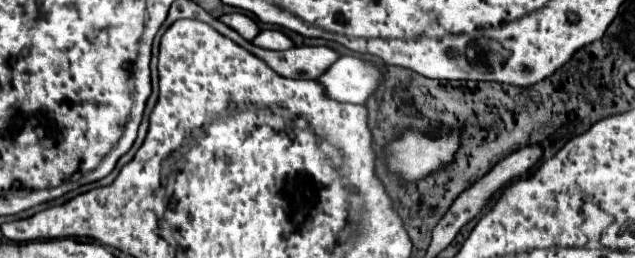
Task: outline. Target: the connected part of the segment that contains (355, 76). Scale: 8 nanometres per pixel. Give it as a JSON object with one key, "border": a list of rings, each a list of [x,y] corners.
{"border":[[[340,57],[318,83],[324,87],[326,95],[344,103],[364,103],[380,83],[382,73],[358,57]]]}

